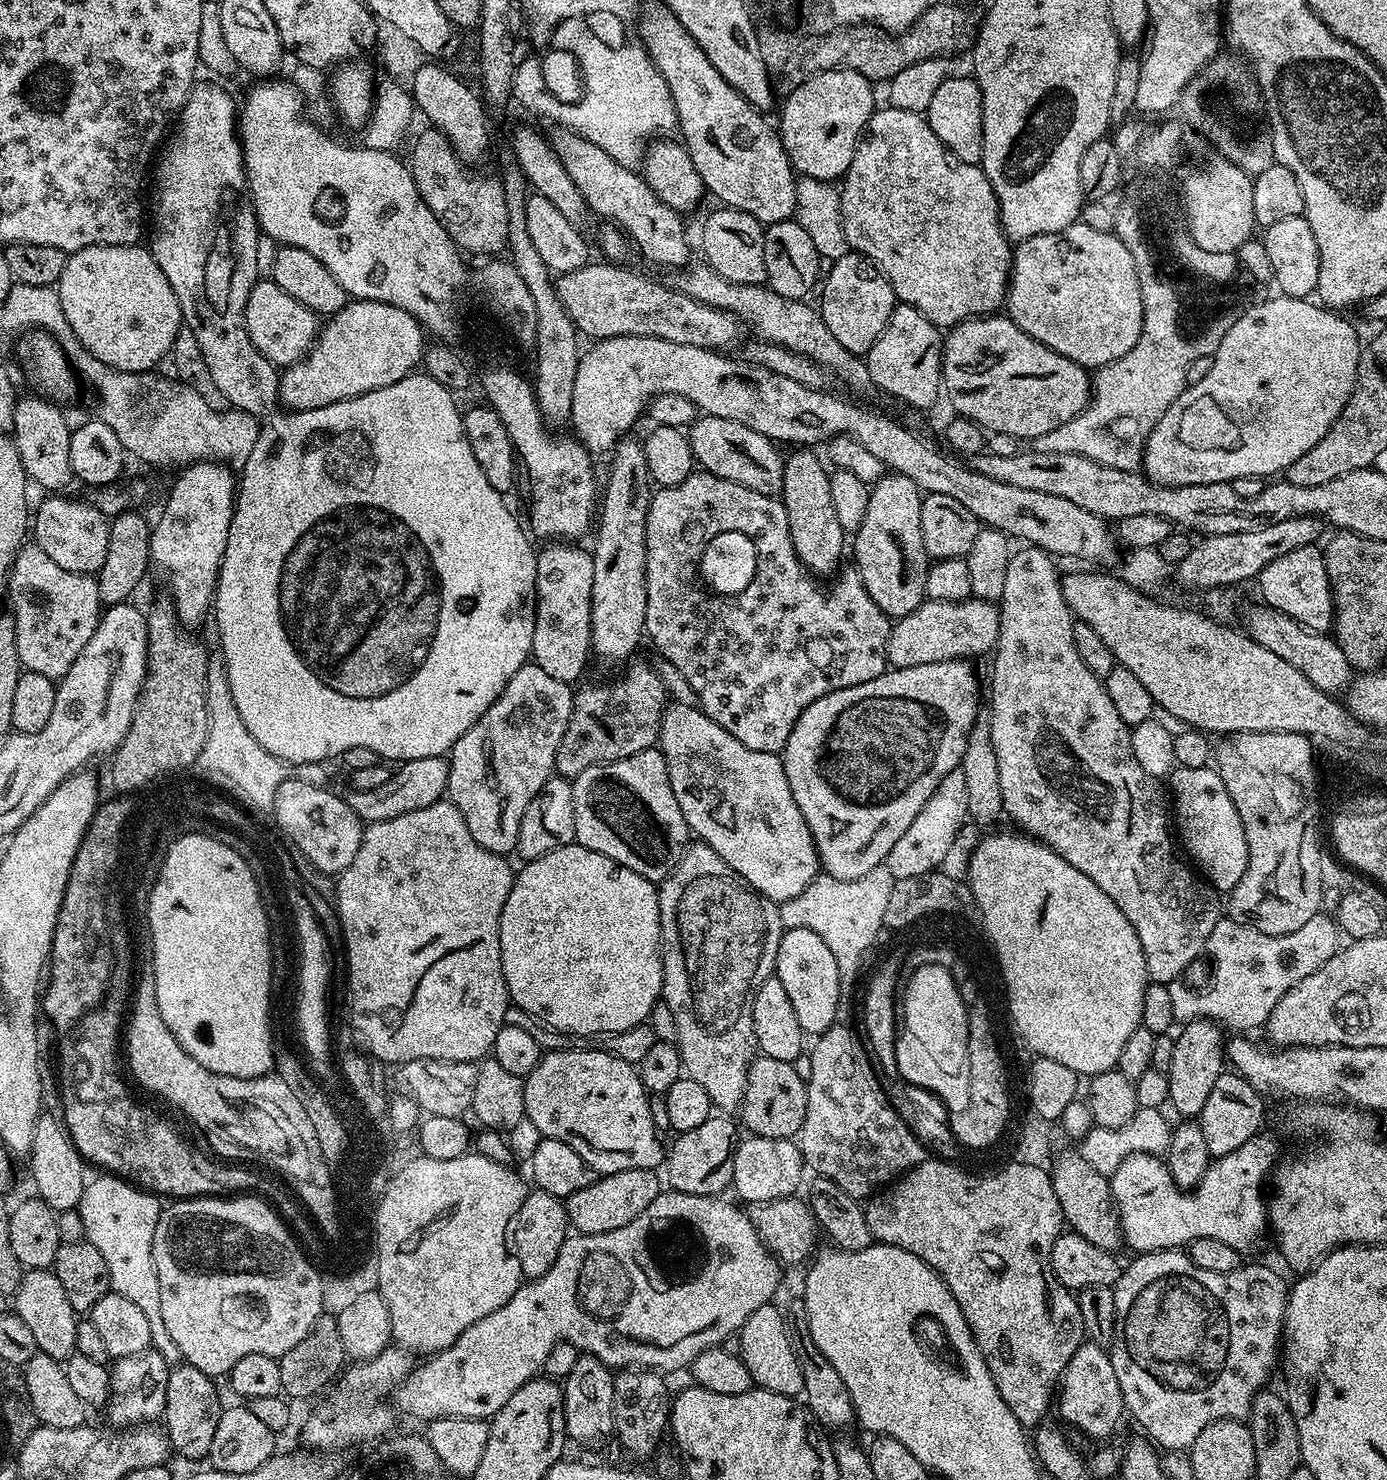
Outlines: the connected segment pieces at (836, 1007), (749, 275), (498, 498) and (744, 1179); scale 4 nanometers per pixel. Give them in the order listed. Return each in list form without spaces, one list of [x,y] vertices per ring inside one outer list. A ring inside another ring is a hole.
[[[805,928],[785,930],[778,942],[778,958],[774,975],[782,982],[786,994],[790,998],[790,1006],[794,1006],[794,1015],[798,1018],[798,1026],[802,1026],[802,1030],[809,1037],[815,1038],[837,1023],[840,1010],[838,962],[834,962],[834,954],[830,954],[826,942],[822,942],[822,938],[818,938],[818,934],[814,934],[814,930],[806,930]]]
[[[717,207],[717,212],[708,216],[704,224],[703,259],[722,278],[739,284],[764,284],[767,281],[766,258],[764,257],[765,225],[758,218],[737,208]]]
[[[413,374],[394,382],[394,386],[382,386],[378,390],[370,390],[366,394],[349,400],[334,402],[330,406],[311,408],[305,414],[277,415],[276,424],[270,425],[269,428],[267,425],[266,430],[261,431],[260,440],[254,442],[254,450],[250,450],[250,458],[246,458],[243,471],[239,473],[230,534],[224,556],[220,560],[220,576],[216,579],[214,616],[216,612],[216,632],[220,635],[218,652],[224,657],[226,674],[230,682],[230,694],[234,698],[234,706],[238,706],[238,714],[242,714],[242,722],[246,722],[246,730],[250,730],[250,734],[254,734],[254,738],[258,738],[258,742],[266,746],[266,750],[270,750],[270,754],[288,761],[293,766],[328,762],[331,756],[343,757],[344,752],[354,746],[366,746],[374,750],[377,757],[388,762],[393,762],[392,760],[403,762],[451,753],[458,738],[462,738],[462,734],[466,734],[466,730],[470,730],[470,726],[474,726],[474,722],[478,722],[478,718],[482,718],[482,714],[486,714],[488,707],[500,697],[506,682],[510,682],[510,678],[518,674],[520,667],[529,663],[536,621],[537,549],[532,548],[533,541],[525,525],[523,523],[520,525],[516,521],[515,514],[508,509],[508,504],[504,501],[507,499],[501,492],[494,490],[490,482],[486,482],[486,474],[482,474],[482,466],[478,466],[478,462],[474,459],[474,450],[470,450],[470,442],[464,433],[464,418],[461,409],[456,409],[456,400],[457,397],[449,392],[446,386],[434,382],[434,378],[430,378],[427,374]]]
[[[749,1135],[748,1140],[741,1139],[736,1145],[734,1154],[734,1174],[732,1188],[749,1205],[770,1202],[778,1198],[793,1195],[806,1173],[804,1156],[795,1139],[779,1140],[778,1138],[762,1138]]]

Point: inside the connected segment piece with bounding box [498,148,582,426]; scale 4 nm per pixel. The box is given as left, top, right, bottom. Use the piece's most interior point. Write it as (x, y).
(557, 352)

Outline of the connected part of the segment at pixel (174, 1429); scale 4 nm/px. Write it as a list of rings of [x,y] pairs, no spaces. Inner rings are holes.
[[[181,1362],[169,1367],[162,1427],[168,1434],[168,1443],[175,1455],[177,1452],[188,1460],[202,1461],[207,1457],[222,1411],[220,1392],[216,1389],[216,1384],[213,1377],[202,1374],[202,1370],[189,1364]]]

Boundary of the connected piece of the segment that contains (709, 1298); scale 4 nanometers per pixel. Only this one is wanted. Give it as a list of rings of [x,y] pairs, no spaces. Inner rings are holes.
[[[662,1190],[650,1202],[652,1212],[664,1212],[664,1216],[688,1216],[688,1220],[692,1220],[692,1224],[696,1224],[696,1228],[700,1228],[700,1232],[704,1232],[704,1240],[708,1240],[708,1252],[712,1252],[712,1260],[708,1260],[708,1268],[704,1268],[704,1276],[700,1276],[700,1280],[696,1280],[696,1284],[684,1284],[684,1288],[672,1288],[672,1292],[664,1292],[664,1296],[652,1296],[652,1300],[644,1300],[644,1304],[640,1304],[640,1300],[636,1300],[636,1276],[640,1276],[640,1272],[636,1272],[636,1260],[632,1260],[632,1244],[636,1244],[636,1252],[640,1252],[640,1236],[644,1236],[644,1228],[648,1228],[648,1220],[652,1220],[652,1216],[648,1216],[648,1212],[644,1210],[642,1210],[644,1216],[638,1214],[640,1220],[634,1218],[636,1224],[632,1222],[632,1228],[622,1226],[624,1232],[616,1231],[616,1236],[608,1236],[606,1233],[569,1235],[568,1239],[562,1242],[562,1250],[558,1250],[558,1258],[554,1258],[554,1266],[550,1266],[550,1270],[546,1270],[546,1274],[542,1274],[537,1280],[528,1280],[521,1283],[520,1289],[509,1298],[506,1306],[498,1306],[498,1310],[494,1310],[494,1314],[486,1314],[486,1318],[474,1322],[474,1326],[470,1326],[465,1330],[450,1347],[429,1355],[425,1359],[428,1361],[421,1368],[420,1365],[415,1367],[406,1379],[401,1380],[396,1385],[390,1396],[391,1403],[399,1411],[401,1408],[406,1415],[413,1416],[414,1419],[421,1420],[421,1422],[450,1416],[491,1421],[492,1416],[498,1414],[498,1410],[502,1410],[502,1406],[506,1406],[506,1402],[510,1402],[510,1394],[514,1394],[514,1390],[521,1388],[527,1380],[533,1379],[543,1369],[546,1358],[550,1358],[550,1350],[561,1343],[559,1340],[569,1340],[574,1347],[580,1348],[576,1350],[598,1358],[613,1370],[647,1369],[655,1370],[661,1374],[669,1374],[668,1372],[676,1372],[679,1368],[687,1369],[694,1358],[698,1358],[698,1354],[702,1354],[707,1348],[719,1346],[727,1336],[737,1335],[742,1325],[746,1322],[746,1318],[750,1318],[750,1314],[754,1314],[754,1310],[758,1310],[758,1306],[769,1303],[773,1299],[772,1295],[775,1294],[776,1287],[780,1284],[782,1265],[760,1240],[755,1226],[752,1225],[751,1215],[745,1209],[743,1212],[742,1209],[735,1208],[730,1201],[724,1199],[728,1198],[682,1194],[681,1192]],[[624,1240],[628,1240],[628,1248],[616,1248],[616,1244],[624,1244]]]

